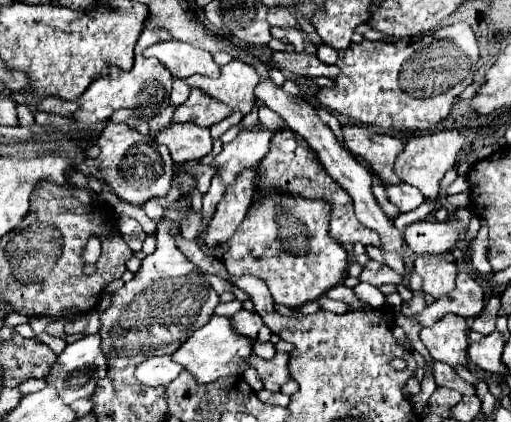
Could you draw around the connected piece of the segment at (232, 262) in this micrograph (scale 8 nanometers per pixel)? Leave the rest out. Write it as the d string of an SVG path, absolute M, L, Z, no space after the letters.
M260 193L250 205L244 221L230 237L224 265L228 275L254 275L262 279L276 303L298 309L308 301L320 299L330 287L344 279L348 255L328 233L330 203L306 199L290 193Z

